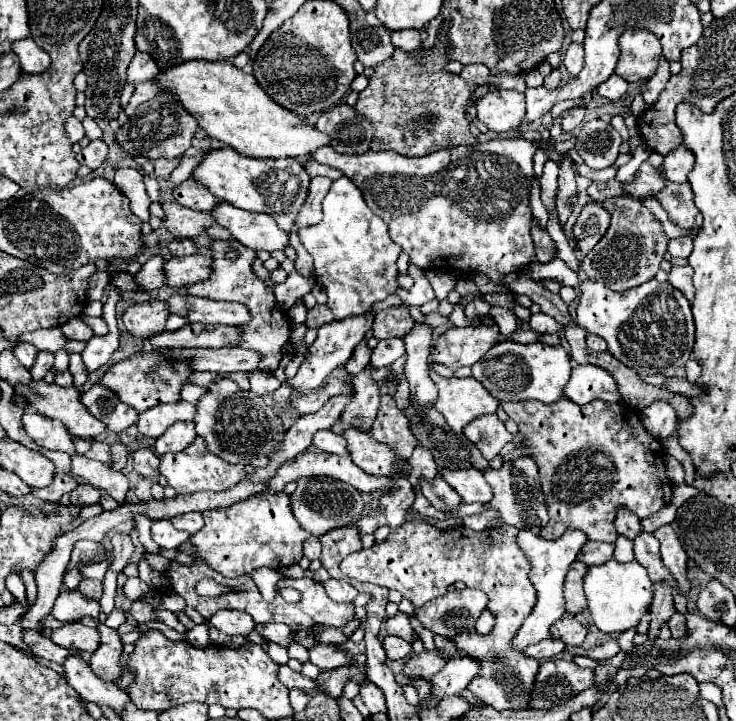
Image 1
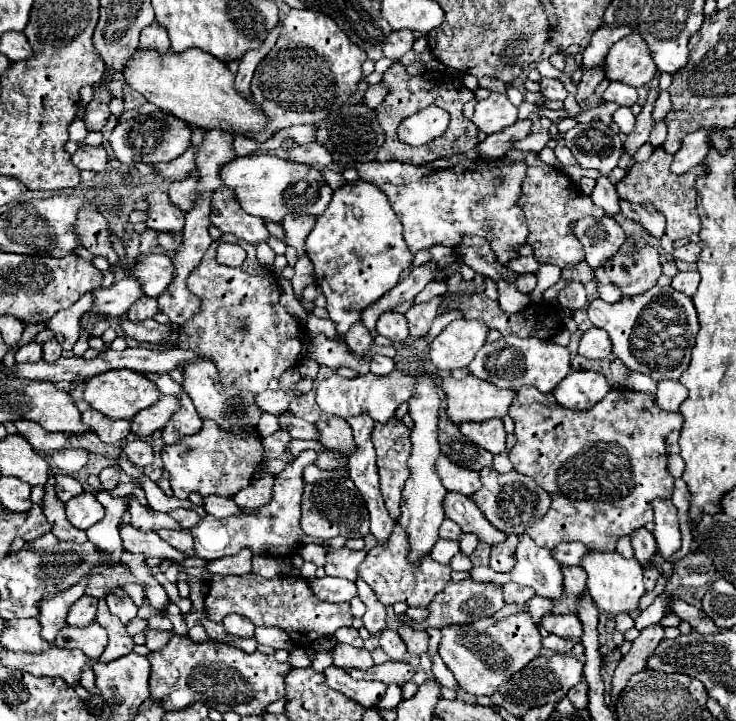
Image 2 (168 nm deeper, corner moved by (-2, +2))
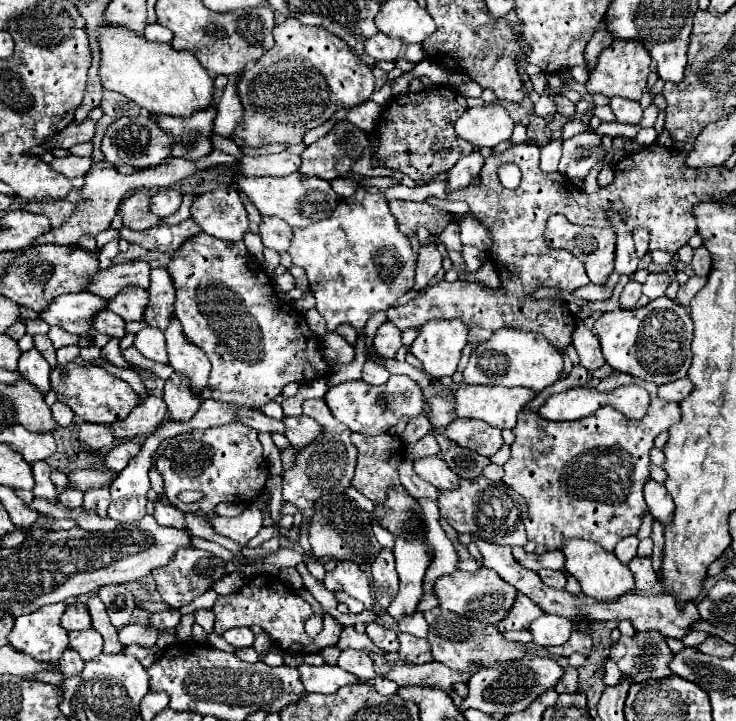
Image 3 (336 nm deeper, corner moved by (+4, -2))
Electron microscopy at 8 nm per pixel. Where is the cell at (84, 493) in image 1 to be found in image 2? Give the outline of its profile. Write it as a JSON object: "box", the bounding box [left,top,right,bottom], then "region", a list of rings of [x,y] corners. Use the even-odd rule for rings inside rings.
{"box":[66,491,104,529],"region":[[[84,491],[66,503],[66,517],[74,527],[88,529],[104,517],[104,509],[102,503],[96,499],[96,493]]]}

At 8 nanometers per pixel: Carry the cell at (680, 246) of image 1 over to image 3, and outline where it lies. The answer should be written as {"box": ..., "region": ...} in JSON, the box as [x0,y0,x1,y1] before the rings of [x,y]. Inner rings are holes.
{"box":[692,247,712,277],"region":[[[704,247],[694,249],[692,269],[696,271],[696,275],[700,275],[700,277],[708,277],[708,273],[710,273],[710,269],[712,269],[712,257],[710,257],[708,249],[704,249]]]}

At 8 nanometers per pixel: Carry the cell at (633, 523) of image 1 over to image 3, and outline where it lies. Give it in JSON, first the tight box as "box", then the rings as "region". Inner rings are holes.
{"box":[628,557,658,593],"region":[[[634,557],[630,563],[628,563],[634,579],[636,579],[636,591],[644,593],[644,591],[652,591],[652,587],[656,585],[658,581],[658,575],[656,571],[652,569],[652,563],[648,557]]]}

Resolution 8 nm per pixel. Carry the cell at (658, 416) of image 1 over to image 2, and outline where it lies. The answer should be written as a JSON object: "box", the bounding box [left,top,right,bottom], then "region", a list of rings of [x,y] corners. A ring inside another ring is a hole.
{"box":[656,381,688,413],"region":[[[660,381],[658,391],[656,391],[656,405],[660,409],[666,409],[668,413],[678,411],[684,399],[688,397],[688,391],[682,389],[678,381]]]}

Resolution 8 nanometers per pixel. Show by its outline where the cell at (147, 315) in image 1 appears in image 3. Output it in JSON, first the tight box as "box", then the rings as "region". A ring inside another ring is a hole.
{"box":[108,289,148,321],"region":[[[124,289],[124,293],[118,293],[110,301],[112,305],[108,305],[108,309],[112,309],[124,321],[142,321],[148,305],[148,293],[144,289]]]}

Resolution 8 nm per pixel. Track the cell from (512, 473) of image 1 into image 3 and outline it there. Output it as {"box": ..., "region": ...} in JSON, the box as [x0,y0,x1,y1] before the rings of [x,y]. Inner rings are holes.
{"box":[438,477,528,547],"region":[[[476,477],[476,479],[460,479],[458,487],[454,491],[438,491],[440,501],[440,517],[444,517],[458,533],[470,533],[480,537],[482,541],[496,543],[496,545],[520,545],[524,547],[528,543],[526,529],[524,529],[524,517],[526,517],[526,503],[524,499],[508,489],[502,481],[492,483],[486,477]]]}

